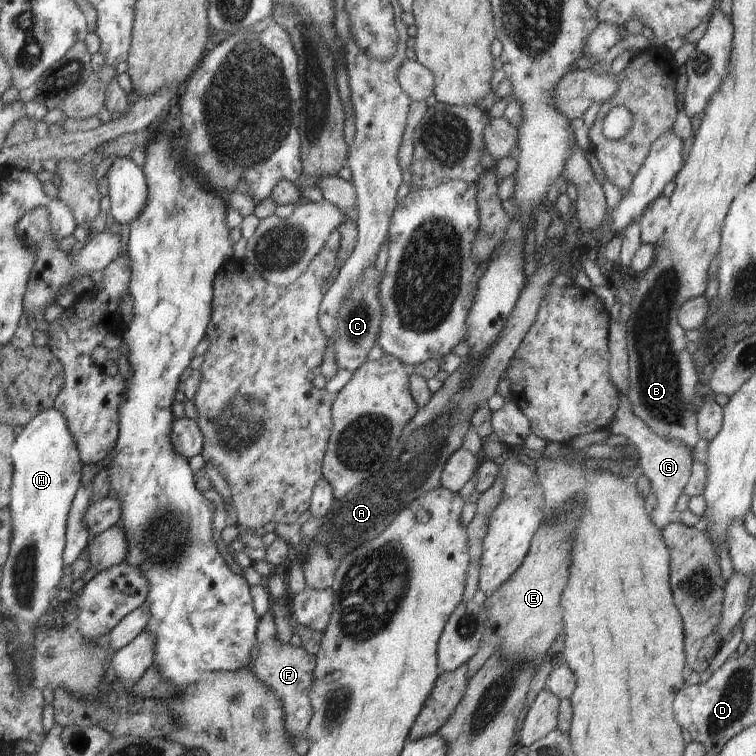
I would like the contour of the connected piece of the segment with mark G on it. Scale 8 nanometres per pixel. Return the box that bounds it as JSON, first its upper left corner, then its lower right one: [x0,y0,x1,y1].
[606,395,694,530]

